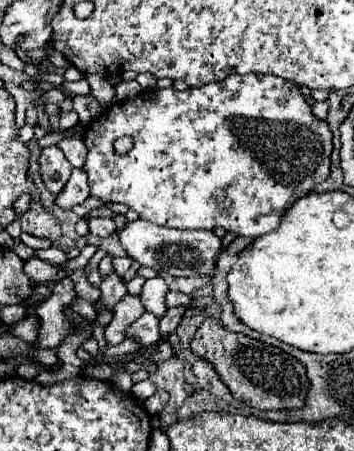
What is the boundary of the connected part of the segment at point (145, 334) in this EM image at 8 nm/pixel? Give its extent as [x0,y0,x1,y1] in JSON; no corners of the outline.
[127,312,161,346]

